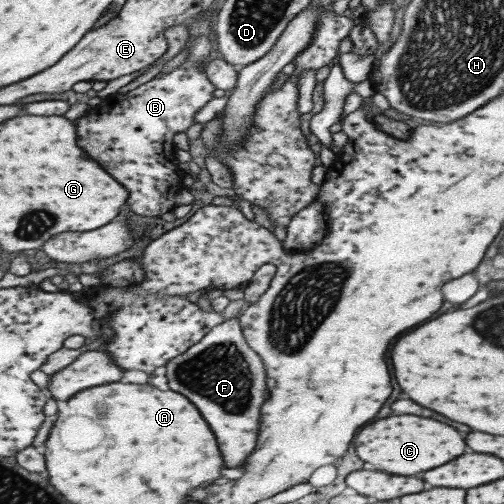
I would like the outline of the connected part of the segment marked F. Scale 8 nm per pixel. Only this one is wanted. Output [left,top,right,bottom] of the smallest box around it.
[166,313,271,468]

